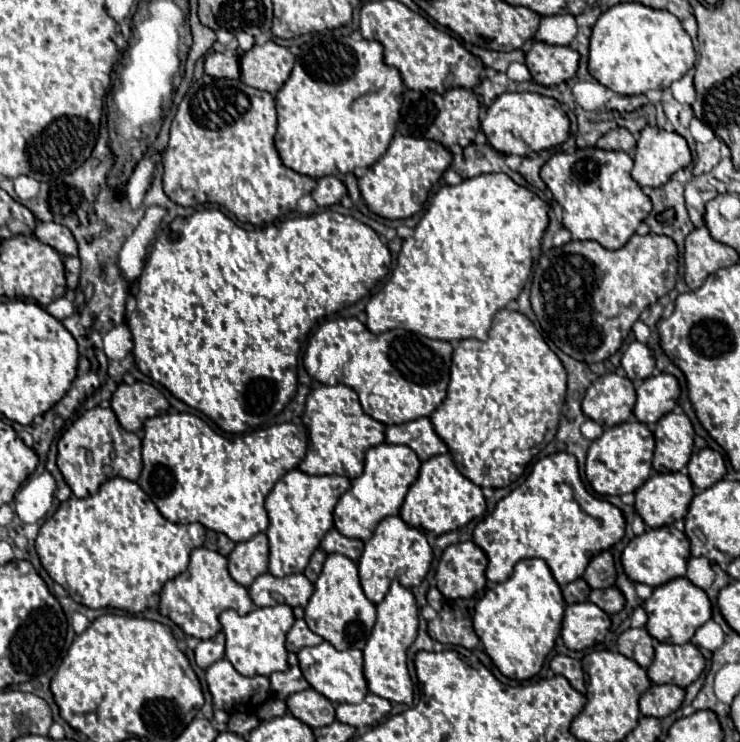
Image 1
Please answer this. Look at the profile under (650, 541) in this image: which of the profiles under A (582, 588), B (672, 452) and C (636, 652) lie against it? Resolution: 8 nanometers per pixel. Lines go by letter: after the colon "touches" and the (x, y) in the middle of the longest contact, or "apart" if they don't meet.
A: apart
B: apart
C: apart

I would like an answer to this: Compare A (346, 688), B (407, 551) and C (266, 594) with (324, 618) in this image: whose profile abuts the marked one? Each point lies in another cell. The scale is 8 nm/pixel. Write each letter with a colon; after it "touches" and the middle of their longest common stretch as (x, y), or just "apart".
A: touches (343, 649)
B: touches (362, 587)
C: touches (311, 595)

